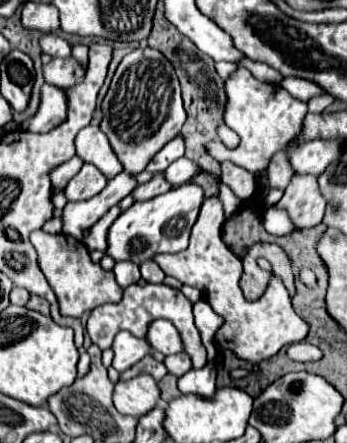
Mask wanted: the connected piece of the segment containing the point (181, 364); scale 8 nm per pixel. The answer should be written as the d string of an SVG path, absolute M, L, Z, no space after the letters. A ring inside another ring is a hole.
M180 352L180 354L174 354L174 356L166 356L164 364L166 364L168 372L178 376L178 378L184 376L192 368L192 360L190 360L190 356L186 352Z

